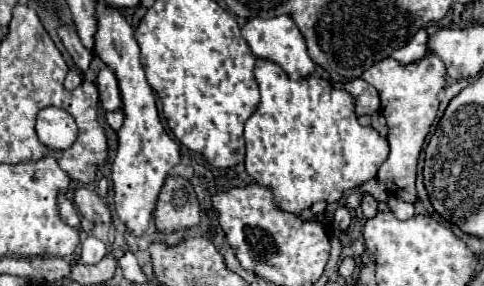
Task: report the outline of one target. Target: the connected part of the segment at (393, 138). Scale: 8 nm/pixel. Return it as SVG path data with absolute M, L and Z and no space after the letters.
M428 54L422 60L400 66L396 60L386 58L362 74L362 80L372 84L380 94L380 114L388 122L388 144L390 154L378 170L378 180L388 188L388 192L404 202L416 200L416 164L424 140L438 112L438 92L446 82L446 68L440 58Z

